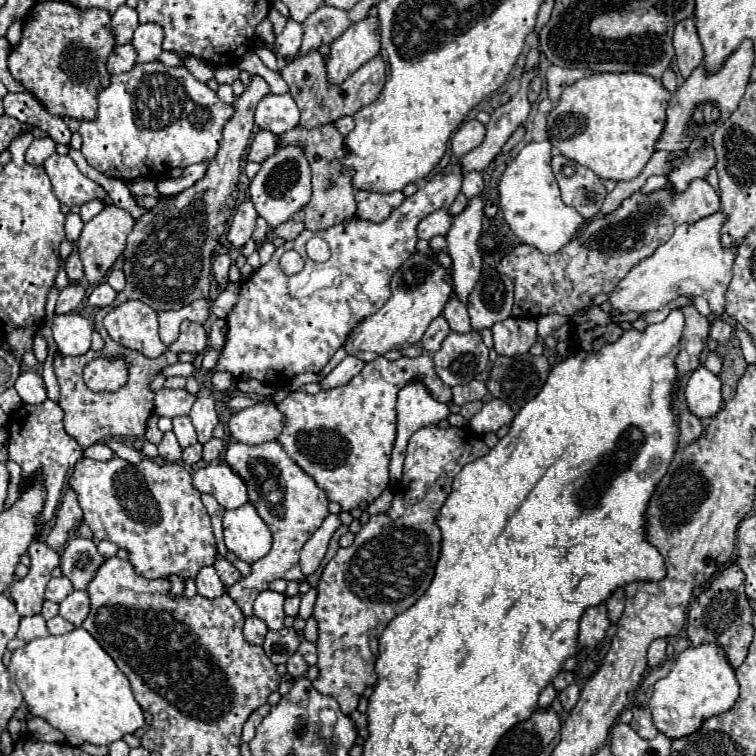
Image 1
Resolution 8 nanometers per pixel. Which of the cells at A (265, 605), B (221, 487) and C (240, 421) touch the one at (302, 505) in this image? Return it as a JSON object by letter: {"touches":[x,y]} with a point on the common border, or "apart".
{"A":{"touches":[256,598]},"B":{"touches":[238,476]},"C":{"touches":[253,444]}}

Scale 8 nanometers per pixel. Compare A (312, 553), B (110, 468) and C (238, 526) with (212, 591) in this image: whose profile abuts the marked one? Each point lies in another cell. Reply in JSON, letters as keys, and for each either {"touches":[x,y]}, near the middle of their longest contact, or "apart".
{"A":"apart","B":{"touches":[202,566]},"C":"apart"}

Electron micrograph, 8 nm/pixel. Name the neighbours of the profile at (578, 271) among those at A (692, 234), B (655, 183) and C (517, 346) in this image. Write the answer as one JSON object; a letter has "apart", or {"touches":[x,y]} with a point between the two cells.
{"A":{"touches":[661,244]},"B":{"touches":[652,191]},"C":{"touches":[524,316]}}

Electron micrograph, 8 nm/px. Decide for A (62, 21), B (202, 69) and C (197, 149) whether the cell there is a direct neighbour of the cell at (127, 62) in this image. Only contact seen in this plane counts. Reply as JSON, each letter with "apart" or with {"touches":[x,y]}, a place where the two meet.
{"A":{"touches":[107,58]},"B":"apart","C":{"touches":[126,71]}}

